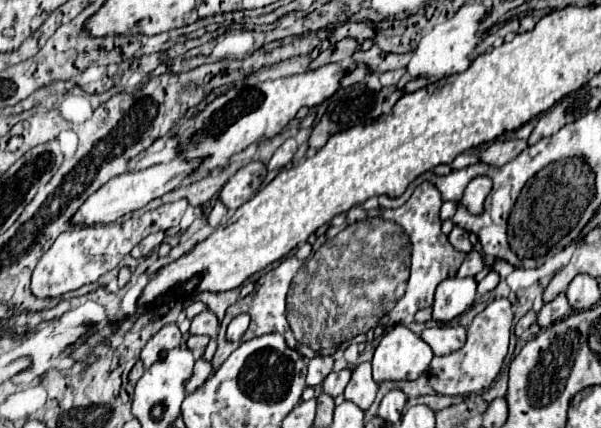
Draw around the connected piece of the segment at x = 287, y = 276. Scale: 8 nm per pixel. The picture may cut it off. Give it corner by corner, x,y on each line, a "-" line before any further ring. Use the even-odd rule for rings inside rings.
285,257
277,267
273,267
269,273
265,273
261,279
259,279
259,285
257,285
257,289
253,291
253,293
249,293
245,299
239,299
235,305
231,305
229,309
227,309
227,313
225,313
225,319
223,319
223,323
221,323
221,329
219,329
219,337
217,337
217,353
215,353
215,357
213,357
213,371
217,371
219,369
219,365
237,349
237,341
227,341
225,339
225,331
227,331
227,325
229,325
229,321
233,319
233,317
237,317
239,313
249,313
249,317
251,317
251,325
249,325
249,329
247,329
247,333
243,335
243,339
241,341
247,341
247,339
253,339
253,337
259,337
259,335
265,335
265,333
271,333
271,331
279,331
279,333
283,333
283,337
285,337
285,341
287,341
287,345
291,347
291,349
295,349
297,347
297,341
295,341
295,337
293,337
293,331
291,331
291,327
289,327
289,321
287,321
287,309
285,309
285,295
287,295
287,291
289,291
289,285
291,285
291,281
293,281
293,277
295,277
295,273
297,273
297,269
303,265
303,261
299,261
297,257

